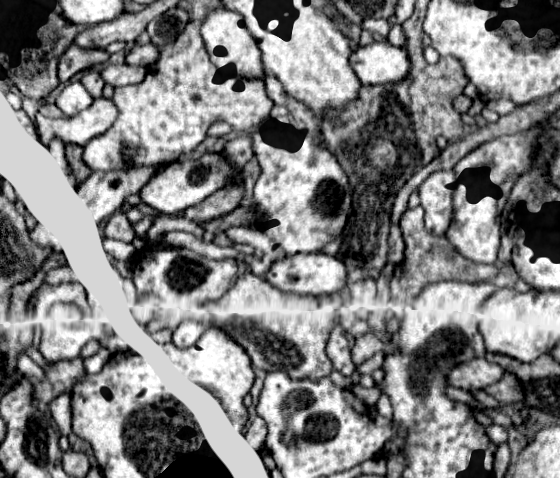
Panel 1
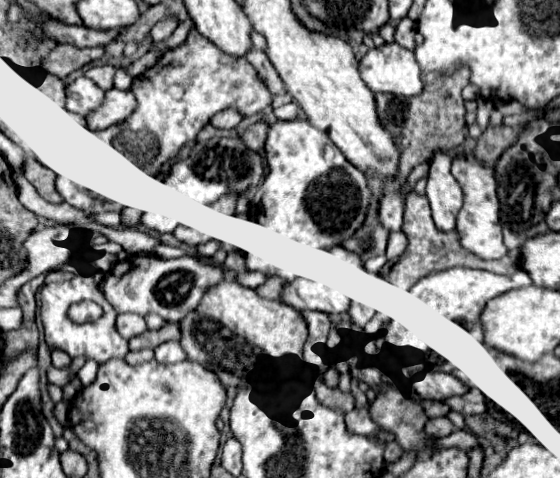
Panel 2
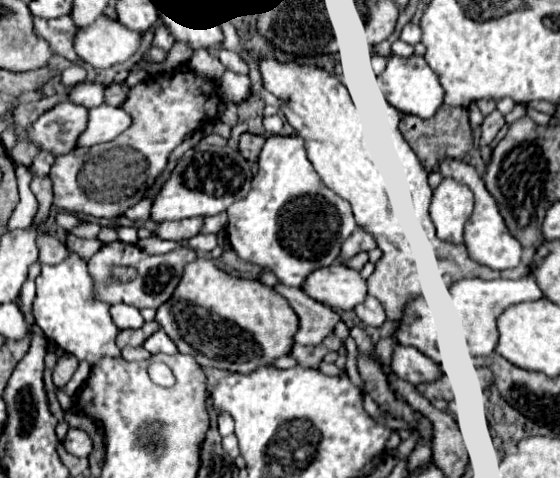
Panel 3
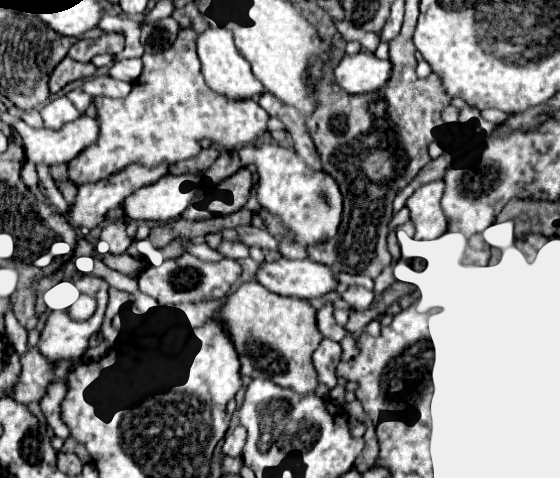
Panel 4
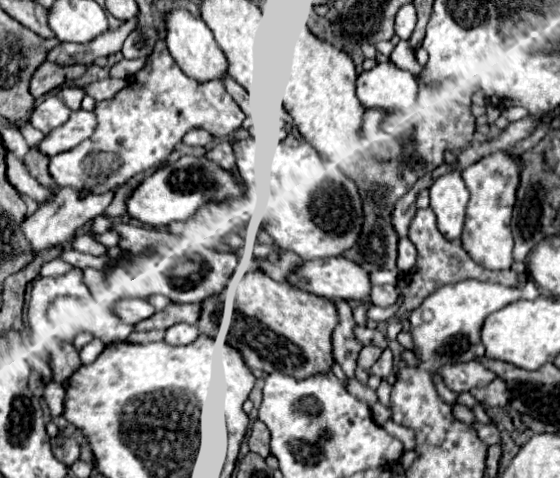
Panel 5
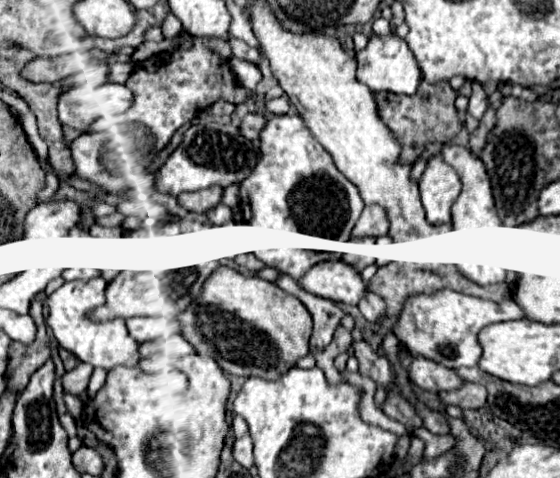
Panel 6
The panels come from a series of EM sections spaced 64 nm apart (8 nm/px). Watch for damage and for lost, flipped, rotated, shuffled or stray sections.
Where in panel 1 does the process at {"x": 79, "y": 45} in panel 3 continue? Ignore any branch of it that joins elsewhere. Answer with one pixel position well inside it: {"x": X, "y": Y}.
{"x": 87, "y": 3}

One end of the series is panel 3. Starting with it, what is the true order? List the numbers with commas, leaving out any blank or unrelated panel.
3, 6, 2, 5, 1, 4

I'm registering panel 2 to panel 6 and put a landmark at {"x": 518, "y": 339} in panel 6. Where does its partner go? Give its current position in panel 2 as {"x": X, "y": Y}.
{"x": 530, "y": 308}

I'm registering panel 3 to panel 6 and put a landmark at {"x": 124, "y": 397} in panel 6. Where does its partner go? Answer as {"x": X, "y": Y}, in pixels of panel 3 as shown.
{"x": 108, "y": 384}

